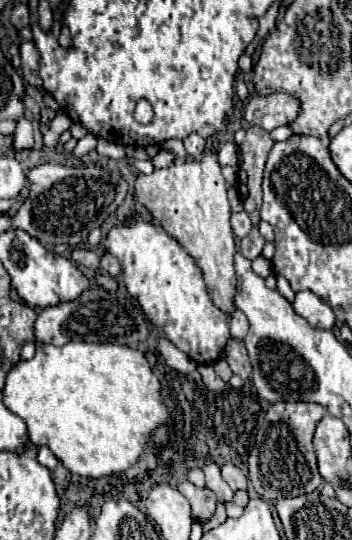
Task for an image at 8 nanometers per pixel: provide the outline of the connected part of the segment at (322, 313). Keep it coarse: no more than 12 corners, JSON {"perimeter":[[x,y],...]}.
{"perimeter":[[309,290],[295,292],[293,310],[311,326],[331,330],[333,310]]}

